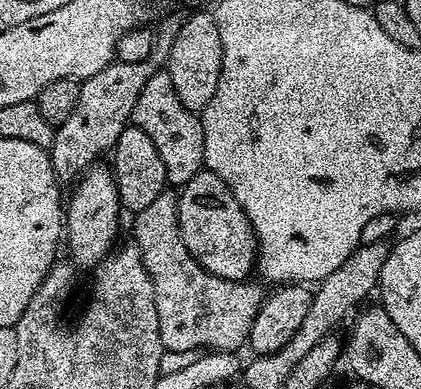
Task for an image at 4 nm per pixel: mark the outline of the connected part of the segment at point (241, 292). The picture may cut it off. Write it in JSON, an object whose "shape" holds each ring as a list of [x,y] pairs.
{"shape":[[[165,191],[152,200],[147,207],[135,214],[132,221],[131,240],[142,255],[142,263],[150,275],[150,283],[154,285],[154,307],[158,307],[158,331],[162,335],[165,349],[170,351],[236,351],[239,345],[247,342],[250,327],[254,323],[254,315],[258,315],[258,307],[264,302],[266,289],[263,284],[255,285],[252,279],[231,281],[218,275],[210,275],[186,251],[186,243],[182,243],[182,235],[178,227],[177,194]]]}

